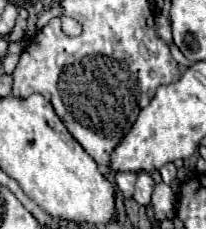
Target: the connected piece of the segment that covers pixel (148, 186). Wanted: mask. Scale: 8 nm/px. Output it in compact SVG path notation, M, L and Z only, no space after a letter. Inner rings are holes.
M142 172L138 176L138 182L136 182L136 190L134 190L134 200L142 206L148 206L150 204L150 196L152 196L152 190L154 190L154 180L150 174Z

